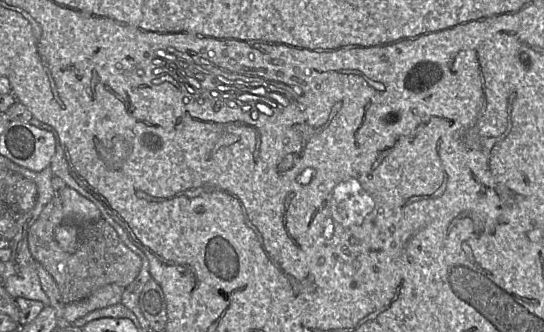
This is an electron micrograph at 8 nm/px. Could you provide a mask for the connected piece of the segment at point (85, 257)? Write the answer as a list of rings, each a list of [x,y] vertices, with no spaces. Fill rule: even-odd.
[[[54,196],[30,227],[28,231],[28,244],[34,260],[41,264],[56,282],[65,305],[85,299],[103,286],[116,284],[126,287],[134,281],[141,270],[142,262],[140,257],[122,242],[115,229],[104,218],[79,225],[77,249],[73,253],[63,250],[55,240],[55,229],[64,222],[65,216],[61,198],[60,196]]]

